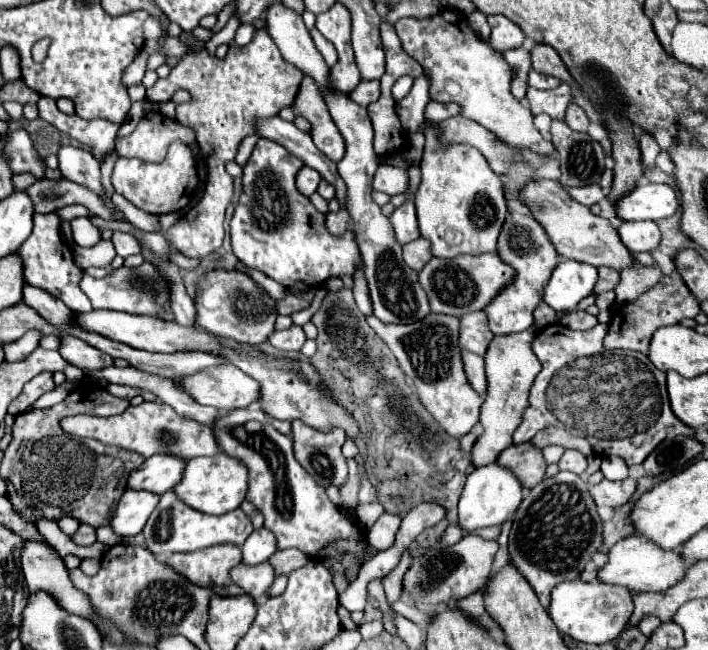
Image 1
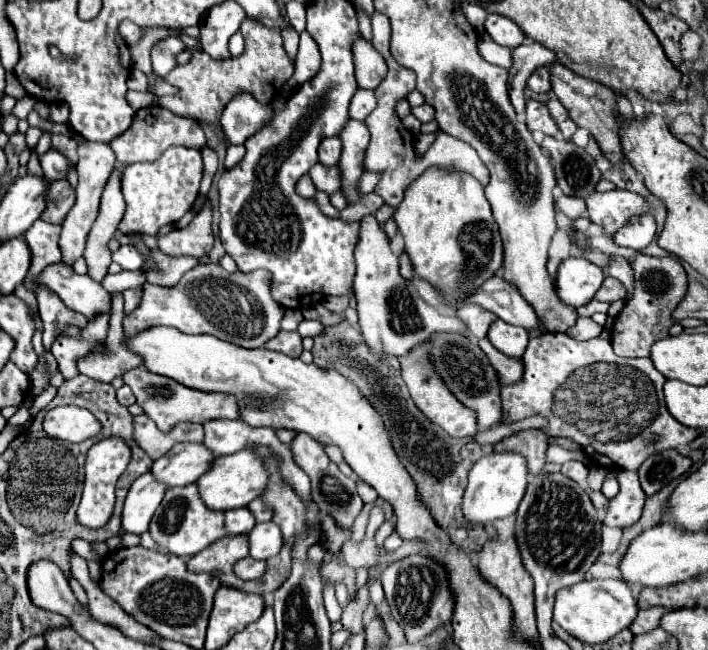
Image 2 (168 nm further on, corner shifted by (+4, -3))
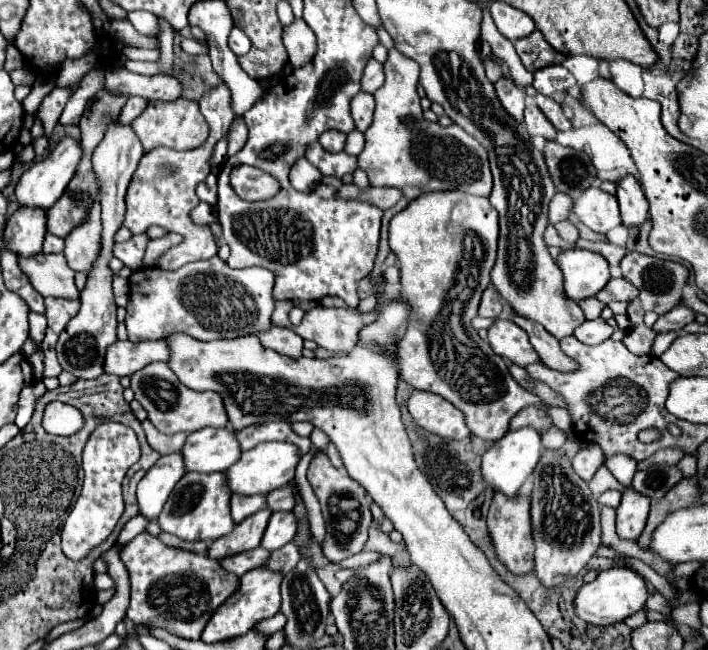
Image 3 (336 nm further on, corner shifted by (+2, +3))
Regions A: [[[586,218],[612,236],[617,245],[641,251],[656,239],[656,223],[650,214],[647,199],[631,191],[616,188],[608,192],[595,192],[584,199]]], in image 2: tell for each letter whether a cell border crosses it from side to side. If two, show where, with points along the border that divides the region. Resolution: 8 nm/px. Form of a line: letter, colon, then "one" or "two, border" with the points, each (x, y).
A: two, border (649, 214), (633, 215), (613, 236)

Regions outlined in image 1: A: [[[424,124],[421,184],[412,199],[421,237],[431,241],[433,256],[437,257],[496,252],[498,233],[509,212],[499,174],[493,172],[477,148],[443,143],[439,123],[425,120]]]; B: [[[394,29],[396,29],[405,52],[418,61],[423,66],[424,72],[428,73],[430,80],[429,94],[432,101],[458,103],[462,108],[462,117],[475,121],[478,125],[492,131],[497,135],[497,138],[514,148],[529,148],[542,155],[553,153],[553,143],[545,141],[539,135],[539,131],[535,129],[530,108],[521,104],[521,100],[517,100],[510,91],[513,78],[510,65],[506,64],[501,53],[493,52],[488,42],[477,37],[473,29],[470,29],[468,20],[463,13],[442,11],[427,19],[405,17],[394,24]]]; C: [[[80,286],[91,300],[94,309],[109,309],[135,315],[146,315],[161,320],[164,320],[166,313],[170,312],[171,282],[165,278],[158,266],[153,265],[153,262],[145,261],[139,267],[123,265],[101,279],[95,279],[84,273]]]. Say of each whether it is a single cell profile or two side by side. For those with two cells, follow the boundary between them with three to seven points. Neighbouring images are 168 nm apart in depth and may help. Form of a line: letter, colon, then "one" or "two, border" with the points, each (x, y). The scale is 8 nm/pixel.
A: one
B: one
C: one

